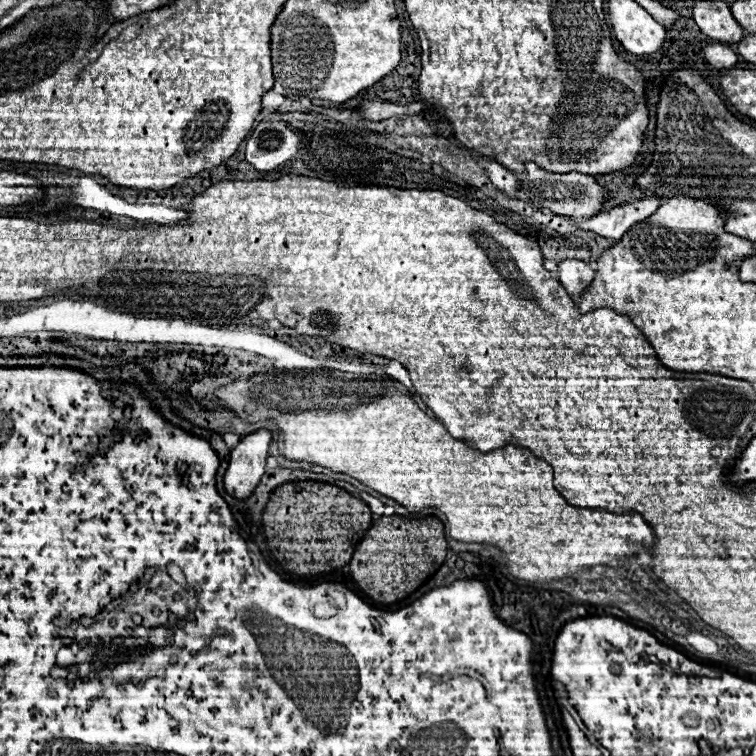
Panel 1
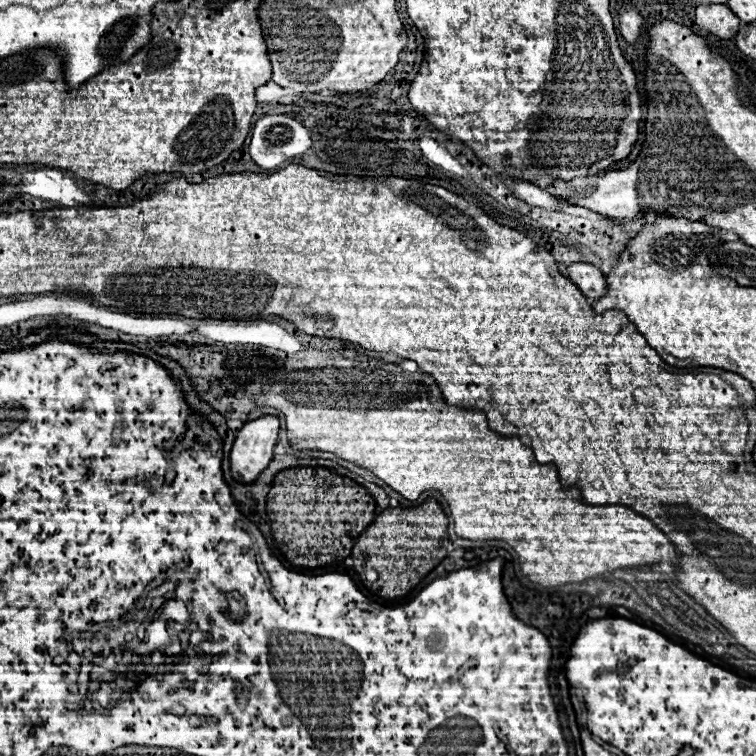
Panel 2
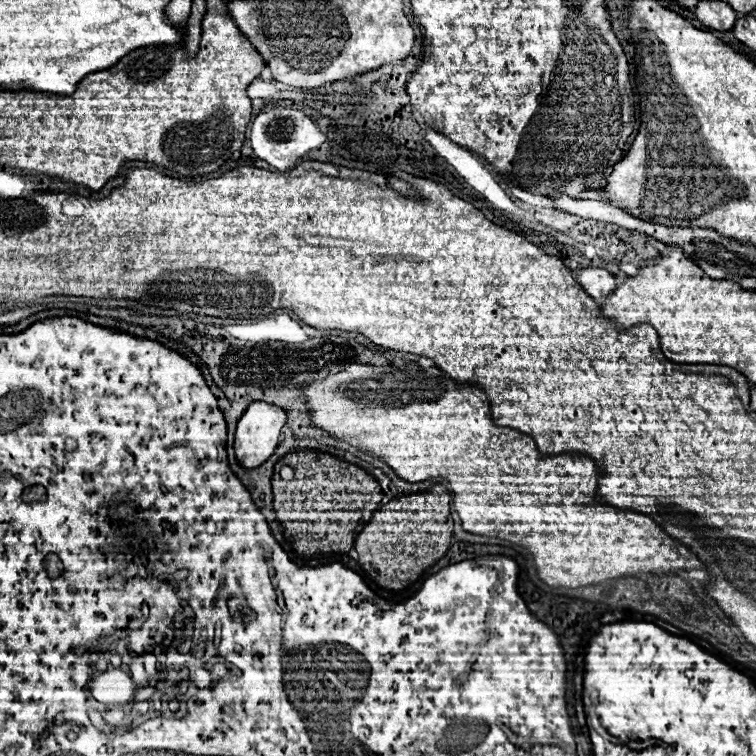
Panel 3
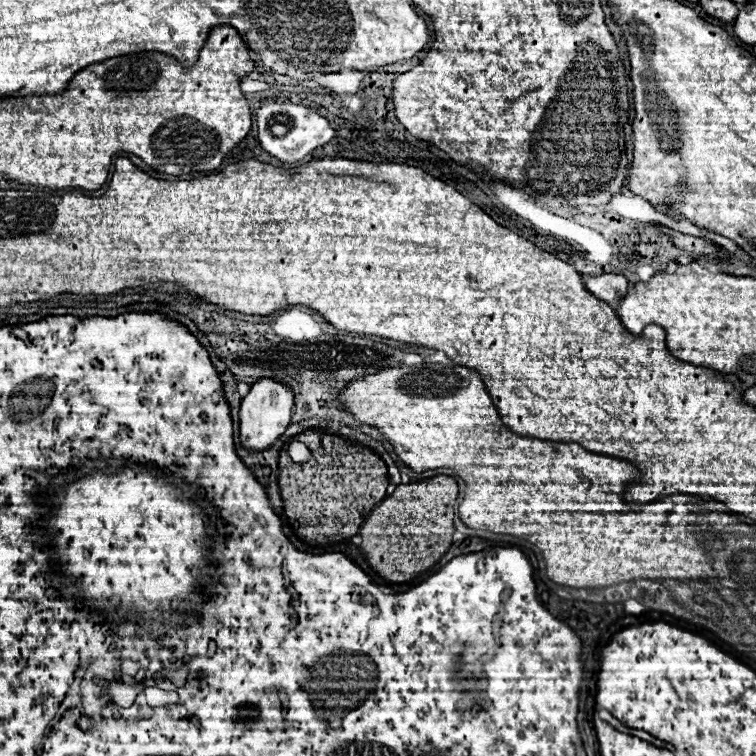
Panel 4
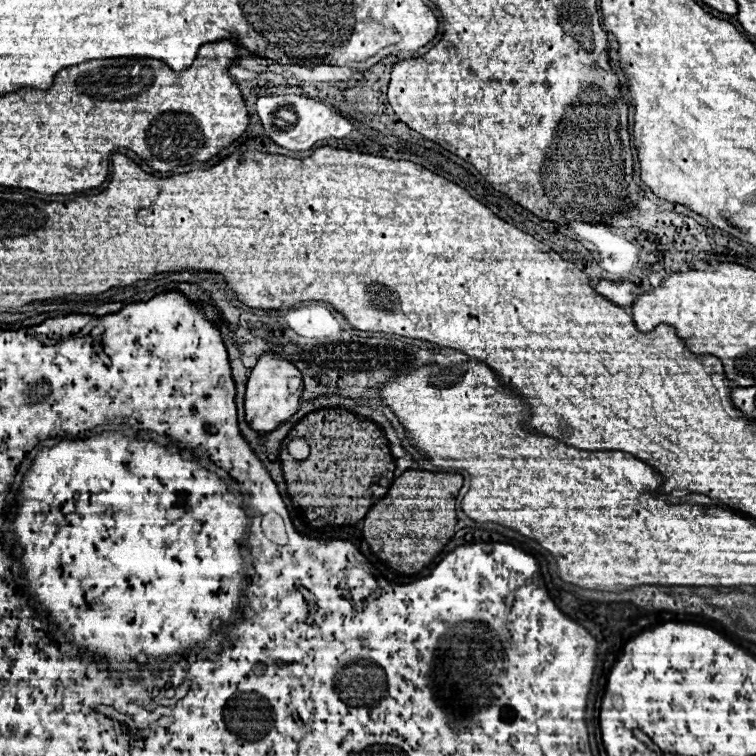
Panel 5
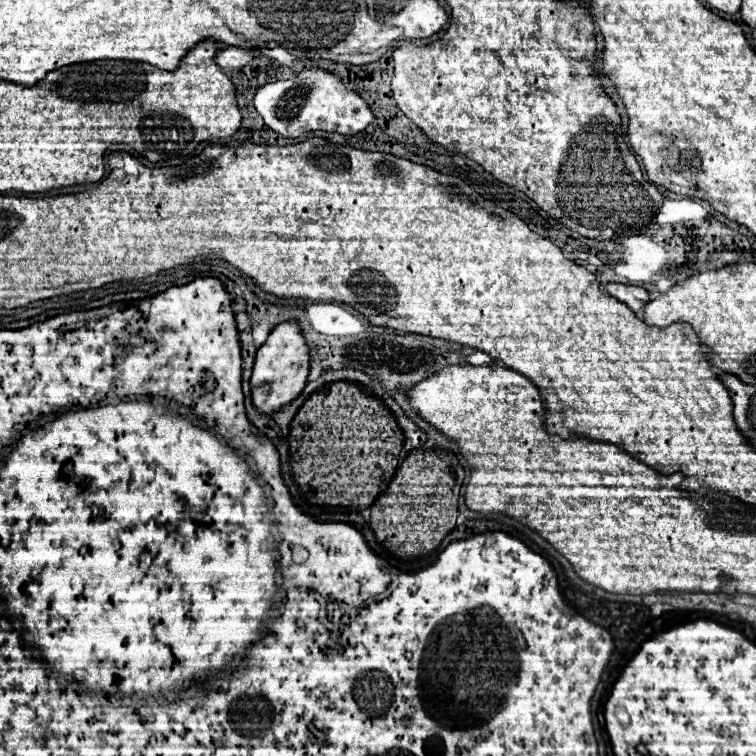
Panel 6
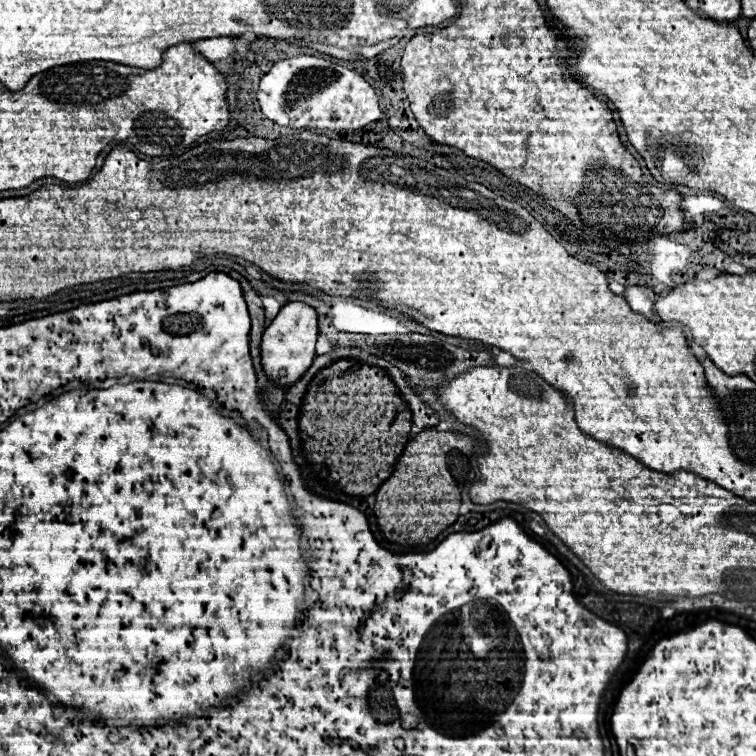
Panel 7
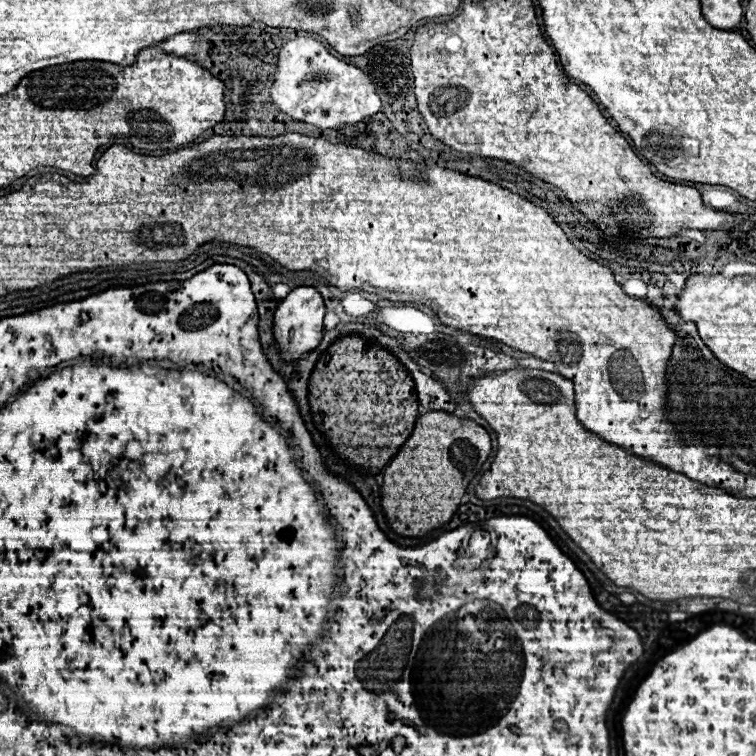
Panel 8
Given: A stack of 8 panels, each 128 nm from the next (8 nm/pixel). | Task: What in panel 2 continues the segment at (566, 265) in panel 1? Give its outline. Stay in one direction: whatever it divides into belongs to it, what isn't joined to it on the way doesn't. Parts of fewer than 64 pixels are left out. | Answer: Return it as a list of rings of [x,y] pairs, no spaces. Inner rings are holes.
[[[576,262],[568,266],[568,278],[582,290],[582,294],[594,302],[606,294],[606,276],[592,264]]]

